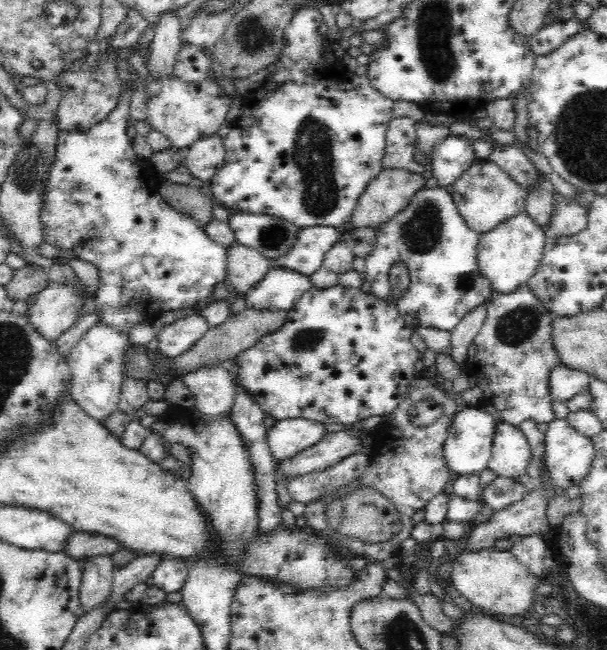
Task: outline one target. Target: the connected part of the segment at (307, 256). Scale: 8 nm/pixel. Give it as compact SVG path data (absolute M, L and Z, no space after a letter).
M308 227L297 232L293 247L278 259L270 260L270 267L293 269L310 277L322 266L323 255L343 236L334 227Z

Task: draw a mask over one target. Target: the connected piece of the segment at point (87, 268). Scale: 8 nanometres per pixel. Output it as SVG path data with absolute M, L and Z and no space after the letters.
M10 242L11 252L20 255L28 264L39 265L48 270L49 283L71 286L78 289L80 308L78 319L94 311L94 296L100 284L97 268L77 258L45 258L36 254L33 249L26 250L18 242Z

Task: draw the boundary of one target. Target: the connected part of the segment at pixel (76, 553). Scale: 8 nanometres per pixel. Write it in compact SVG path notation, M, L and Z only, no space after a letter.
M76 531L69 537L68 544L66 544L66 555L72 559L80 560L100 555L112 556L120 549L120 545L109 536Z

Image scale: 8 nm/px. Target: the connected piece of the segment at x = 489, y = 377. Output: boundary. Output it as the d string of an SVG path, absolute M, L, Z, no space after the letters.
M527 284L510 294L493 291L484 307L484 322L468 346L463 365L466 373L474 378L498 419L517 427L523 420L552 422L555 418L550 405L549 374L561 363L551 339L554 315Z

